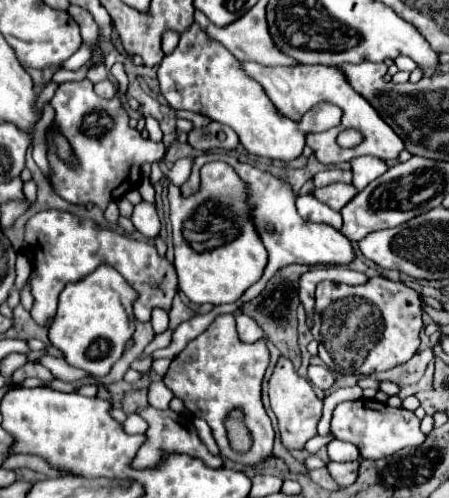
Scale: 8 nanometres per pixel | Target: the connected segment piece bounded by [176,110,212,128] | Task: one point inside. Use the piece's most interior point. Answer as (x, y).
(199, 121)

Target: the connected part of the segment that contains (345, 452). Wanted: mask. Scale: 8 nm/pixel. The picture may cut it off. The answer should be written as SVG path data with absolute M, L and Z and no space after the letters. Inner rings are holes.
M336 438L326 446L326 450L328 450L330 460L334 460L334 462L350 462L350 460L360 458L360 452L354 444L342 442L342 440L336 440Z

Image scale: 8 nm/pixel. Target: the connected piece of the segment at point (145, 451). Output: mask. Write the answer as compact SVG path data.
M152 406L138 408L136 414L142 416L142 418L148 422L148 430L144 432L146 442L140 446L140 450L136 452L136 456L134 456L132 464L130 464L130 466L134 466L136 470L138 470L138 468L144 470L145 468L155 467L159 462L162 462L164 456L176 454L176 452L188 454L188 456L196 456L196 458L204 460L204 464L210 466L210 468L220 468L220 466L222 466L222 458L208 452L208 448L204 446L204 442L198 438L198 432L196 432L196 428L194 428L194 424L192 424L190 418L186 418L186 416L182 416L182 414L176 414L176 412L172 412L172 410L156 410L156 408L152 408Z

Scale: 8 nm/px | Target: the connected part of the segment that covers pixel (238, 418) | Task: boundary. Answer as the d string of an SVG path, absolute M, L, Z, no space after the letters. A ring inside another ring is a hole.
M236 410L234 414L230 414L228 422L226 422L226 428L228 428L228 438L230 438L230 444L234 446L234 450L238 452L246 452L250 448L250 434L246 430L246 426L242 424L242 414Z

